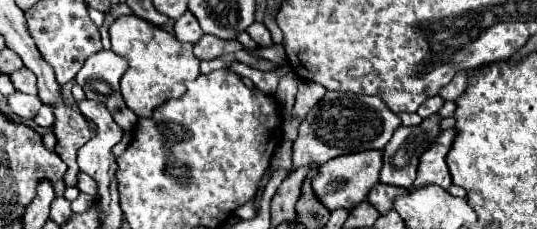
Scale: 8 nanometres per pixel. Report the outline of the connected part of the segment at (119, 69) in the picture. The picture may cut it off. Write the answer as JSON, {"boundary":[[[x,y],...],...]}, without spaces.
{"boundary":[[[100,50],[84,62],[76,74],[76,82],[84,88],[86,98],[106,104],[122,130],[132,130],[138,118],[130,108],[124,106],[124,98],[120,94],[120,78],[126,70],[128,62],[124,62],[124,58],[112,50]]]}

